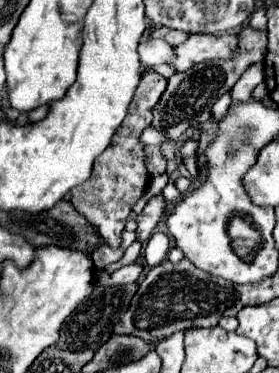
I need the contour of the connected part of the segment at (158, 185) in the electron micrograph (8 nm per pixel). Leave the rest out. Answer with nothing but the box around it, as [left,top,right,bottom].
[134,173,170,213]

